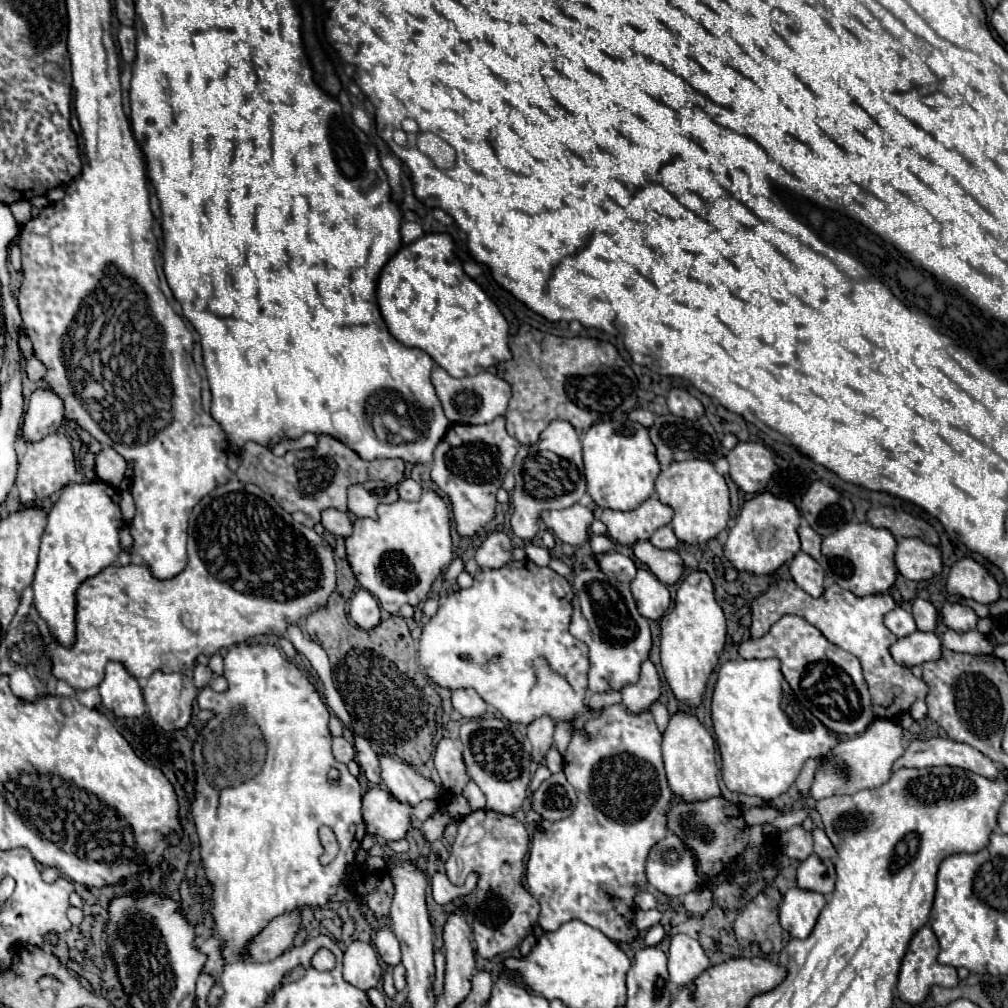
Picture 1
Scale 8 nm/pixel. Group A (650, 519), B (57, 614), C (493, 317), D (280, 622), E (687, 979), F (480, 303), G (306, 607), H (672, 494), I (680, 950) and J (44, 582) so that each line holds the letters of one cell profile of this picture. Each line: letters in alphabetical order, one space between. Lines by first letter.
A
B J
C F
D G
E I
H

